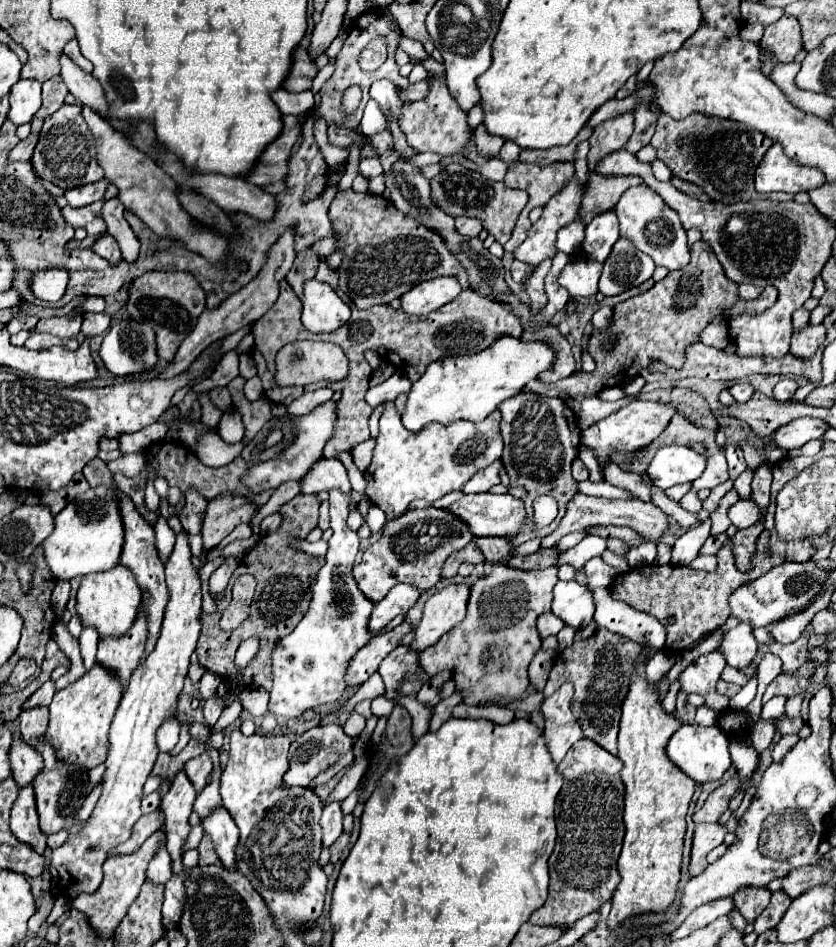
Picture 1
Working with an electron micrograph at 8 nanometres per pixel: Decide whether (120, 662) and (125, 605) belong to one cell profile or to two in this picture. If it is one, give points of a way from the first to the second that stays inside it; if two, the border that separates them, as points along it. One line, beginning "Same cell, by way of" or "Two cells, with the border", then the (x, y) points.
Two cells, with the border (100, 637), (114, 636), (127, 632), (128, 627), (131, 627), (132, 621), (135, 621), (136, 613), (140, 606), (140, 595), (143, 594)

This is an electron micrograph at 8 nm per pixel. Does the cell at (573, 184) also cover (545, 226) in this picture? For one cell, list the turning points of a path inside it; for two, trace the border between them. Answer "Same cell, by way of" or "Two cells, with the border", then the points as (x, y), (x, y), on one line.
Same cell, by way of (557, 207), (550, 220)

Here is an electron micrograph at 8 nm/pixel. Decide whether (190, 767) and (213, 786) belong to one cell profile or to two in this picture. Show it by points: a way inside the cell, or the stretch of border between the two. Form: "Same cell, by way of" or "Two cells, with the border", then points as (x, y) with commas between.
Two cells, with the border (198, 793), (201, 793), (205, 789), (205, 786), (208, 784)

